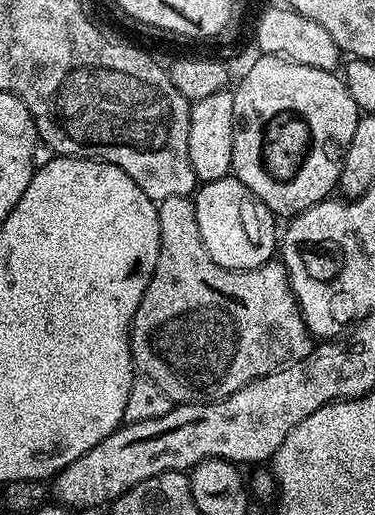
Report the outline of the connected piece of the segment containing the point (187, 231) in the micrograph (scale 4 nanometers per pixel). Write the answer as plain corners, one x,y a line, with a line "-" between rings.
170,197
158,202
159,210
159,254
157,255
157,267
151,276
149,287
145,287
145,295
137,307
137,311
131,320
131,359
135,368
144,377
148,377
165,395
169,395
172,403
181,405
201,405
212,401
220,401
229,395
233,395
241,387
245,387
250,381
256,381
274,373
276,369
282,369
292,361
305,359
313,348
313,338
307,331
307,325
299,310
298,303
291,290
291,284
287,278
287,269
278,260
272,259
256,269
226,269
217,263
205,251
205,243
201,239
201,231
197,227
197,215
195,214
195,202
191,197

